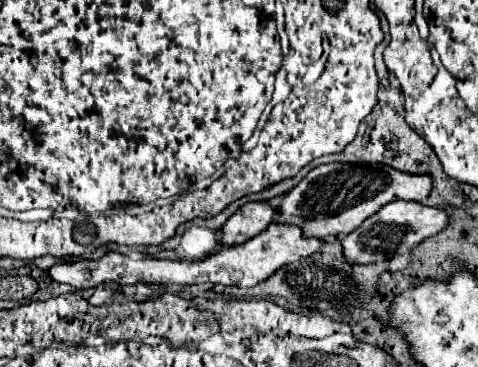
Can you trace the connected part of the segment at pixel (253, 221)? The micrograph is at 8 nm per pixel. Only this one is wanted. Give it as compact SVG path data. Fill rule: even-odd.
M269 200L243 204L223 226L223 244L243 244L245 240L261 234L279 214Z

